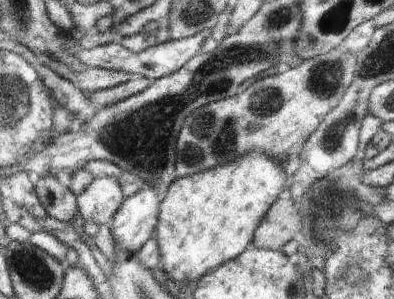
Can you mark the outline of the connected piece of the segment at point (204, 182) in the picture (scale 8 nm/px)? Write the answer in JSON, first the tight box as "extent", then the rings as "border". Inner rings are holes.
{"extent":[155,151,285,281],"border":[[[250,151],[233,159],[229,164],[176,178],[169,186],[160,206],[159,225],[155,236],[158,241],[161,266],[173,281],[195,281],[203,277],[208,269],[217,268],[225,262],[239,257],[255,241],[255,233],[268,211],[276,204],[285,185],[285,173],[281,161],[261,151]]]}

